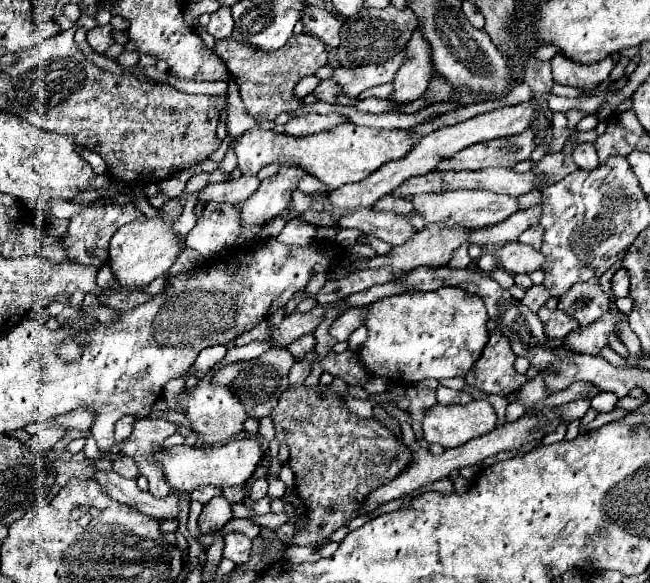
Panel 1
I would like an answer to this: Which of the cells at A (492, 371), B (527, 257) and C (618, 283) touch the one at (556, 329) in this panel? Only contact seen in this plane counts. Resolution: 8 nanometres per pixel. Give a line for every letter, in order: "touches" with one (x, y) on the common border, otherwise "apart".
A: apart
B: apart
C: apart

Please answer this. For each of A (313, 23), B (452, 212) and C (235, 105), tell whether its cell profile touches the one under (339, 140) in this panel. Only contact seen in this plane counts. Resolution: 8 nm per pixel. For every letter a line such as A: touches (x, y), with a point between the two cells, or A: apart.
A: apart
B: apart
C: touches (245, 131)

